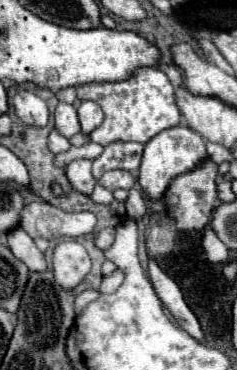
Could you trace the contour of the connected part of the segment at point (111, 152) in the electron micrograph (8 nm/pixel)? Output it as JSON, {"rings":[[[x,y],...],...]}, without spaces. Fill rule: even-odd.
{"rings":[[[115,141],[103,149],[103,153],[93,161],[93,177],[99,179],[109,169],[127,169],[135,173],[139,169],[143,155],[141,143]]]}

